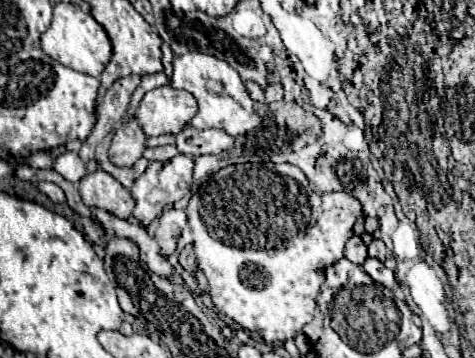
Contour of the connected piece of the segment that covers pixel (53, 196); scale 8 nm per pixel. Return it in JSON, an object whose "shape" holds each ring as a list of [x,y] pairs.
{"shape":[[[39,182],[37,188],[39,188],[49,200],[53,200],[53,202],[65,202],[65,194],[63,194],[63,190],[61,190],[57,184],[53,184],[53,182]]]}

